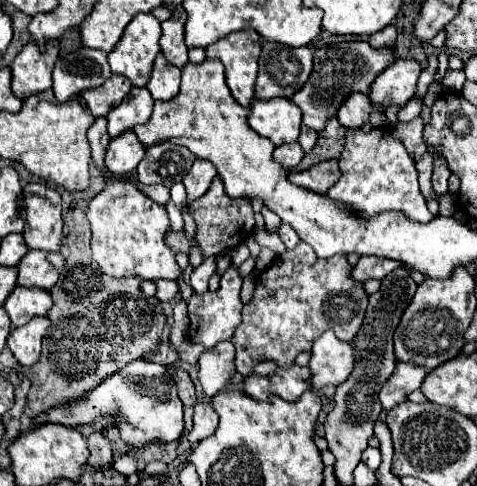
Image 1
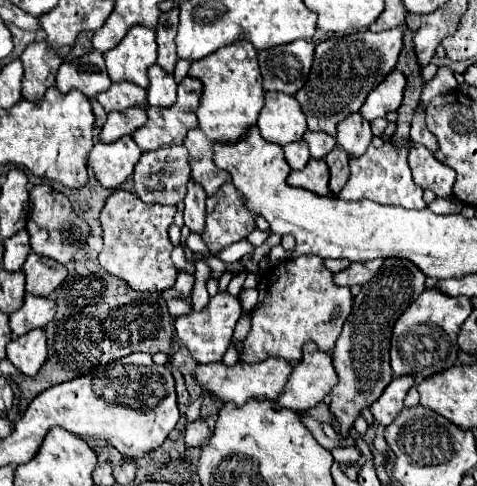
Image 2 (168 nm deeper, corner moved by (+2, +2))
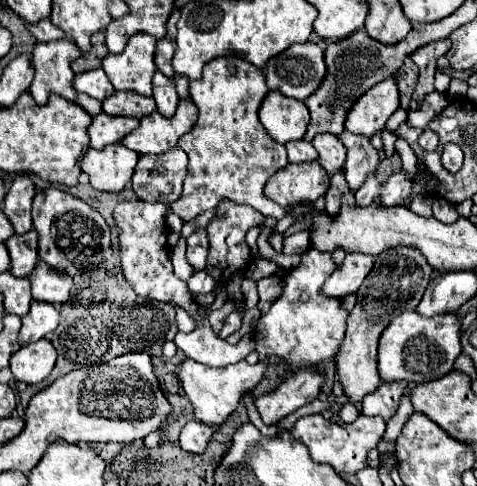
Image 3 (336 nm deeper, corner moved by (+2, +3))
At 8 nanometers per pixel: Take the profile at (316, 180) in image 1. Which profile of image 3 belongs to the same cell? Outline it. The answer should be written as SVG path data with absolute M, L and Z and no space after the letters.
M302 162L302 164L286 164L284 170L278 170L268 184L264 186L264 196L268 196L272 202L280 204L282 208L290 210L298 204L314 204L328 188L328 174L324 168L320 168L318 162Z

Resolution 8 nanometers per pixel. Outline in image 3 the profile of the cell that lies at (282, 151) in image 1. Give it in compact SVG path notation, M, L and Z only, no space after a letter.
M306 140L288 142L286 150L288 150L288 160L290 162L314 162L314 160L318 160L318 152Z

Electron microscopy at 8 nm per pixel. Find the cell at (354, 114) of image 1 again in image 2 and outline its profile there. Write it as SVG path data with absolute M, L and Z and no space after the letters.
M352 113L352 117L346 117L344 121L340 121L336 141L350 155L362 155L370 145L370 139L372 139L370 123L364 121L360 113Z

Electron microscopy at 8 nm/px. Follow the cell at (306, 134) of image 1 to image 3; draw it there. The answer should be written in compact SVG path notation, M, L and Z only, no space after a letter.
M320 134L320 136L314 138L312 146L318 150L318 154L320 154L318 162L328 172L328 176L332 176L332 174L336 174L336 172L342 170L344 160L346 160L346 148L338 140L338 136Z

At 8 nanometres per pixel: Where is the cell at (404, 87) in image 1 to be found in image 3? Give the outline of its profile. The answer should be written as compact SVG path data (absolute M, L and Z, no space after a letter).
M388 78L360 96L360 100L348 110L344 128L352 134L370 138L384 128L386 120L394 114L398 104L398 86L392 78Z

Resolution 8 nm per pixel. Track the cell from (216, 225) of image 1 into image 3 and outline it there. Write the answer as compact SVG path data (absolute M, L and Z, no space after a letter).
M224 200L218 206L218 214L216 218L208 224L206 232L208 232L208 242L210 242L210 256L208 256L208 266L206 272L216 280L216 284L226 286L234 274L244 272L248 268L248 264L252 262L252 252L250 246L246 246L244 236L246 232L260 224L264 220L264 216L260 212L256 212L252 206L244 206L244 204L236 204L232 200Z

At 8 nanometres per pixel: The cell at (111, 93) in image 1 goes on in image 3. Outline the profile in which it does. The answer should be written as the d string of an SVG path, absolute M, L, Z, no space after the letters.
M114 92L102 102L102 110L108 116L142 118L156 110L156 102L150 96L140 96L136 92Z

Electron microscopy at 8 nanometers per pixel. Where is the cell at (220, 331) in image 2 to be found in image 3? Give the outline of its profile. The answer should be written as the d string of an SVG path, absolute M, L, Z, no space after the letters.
M234 310L234 312L224 320L224 328L222 328L222 332L220 332L220 338L230 336L230 334L236 332L240 326L242 326L242 316Z

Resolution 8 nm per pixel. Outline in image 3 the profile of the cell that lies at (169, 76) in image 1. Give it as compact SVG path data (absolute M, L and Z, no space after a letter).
M162 72L154 74L154 100L158 104L158 112L166 118L172 118L176 108L178 108L178 92L176 92L176 84L172 78L164 76Z

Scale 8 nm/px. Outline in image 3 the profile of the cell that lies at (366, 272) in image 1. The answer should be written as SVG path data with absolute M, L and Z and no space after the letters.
M346 254L344 262L336 268L336 272L324 282L322 292L330 298L344 298L360 288L368 272L372 270L374 256L366 254Z

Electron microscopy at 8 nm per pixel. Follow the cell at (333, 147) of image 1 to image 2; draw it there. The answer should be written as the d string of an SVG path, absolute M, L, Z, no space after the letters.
M336 145L332 149L332 153L328 153L328 157L324 157L324 161L330 167L330 191L332 197L338 195L340 187L348 181L348 153L344 153L344 149L340 149L340 145Z

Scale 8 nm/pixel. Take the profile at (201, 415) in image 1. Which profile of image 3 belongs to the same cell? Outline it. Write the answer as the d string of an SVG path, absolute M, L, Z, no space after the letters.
M192 420L182 428L178 444L180 444L182 450L186 450L190 454L202 454L208 446L208 440L210 440L212 432L214 432L212 426L202 424L198 420Z

